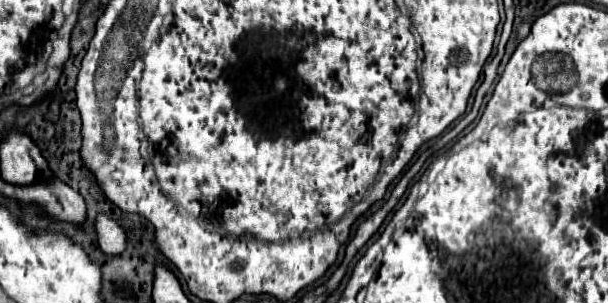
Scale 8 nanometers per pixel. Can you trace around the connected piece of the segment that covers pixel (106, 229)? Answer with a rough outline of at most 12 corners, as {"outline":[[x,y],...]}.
{"outline":[[98,215],[96,233],[104,253],[120,255],[126,233],[110,217]]}

